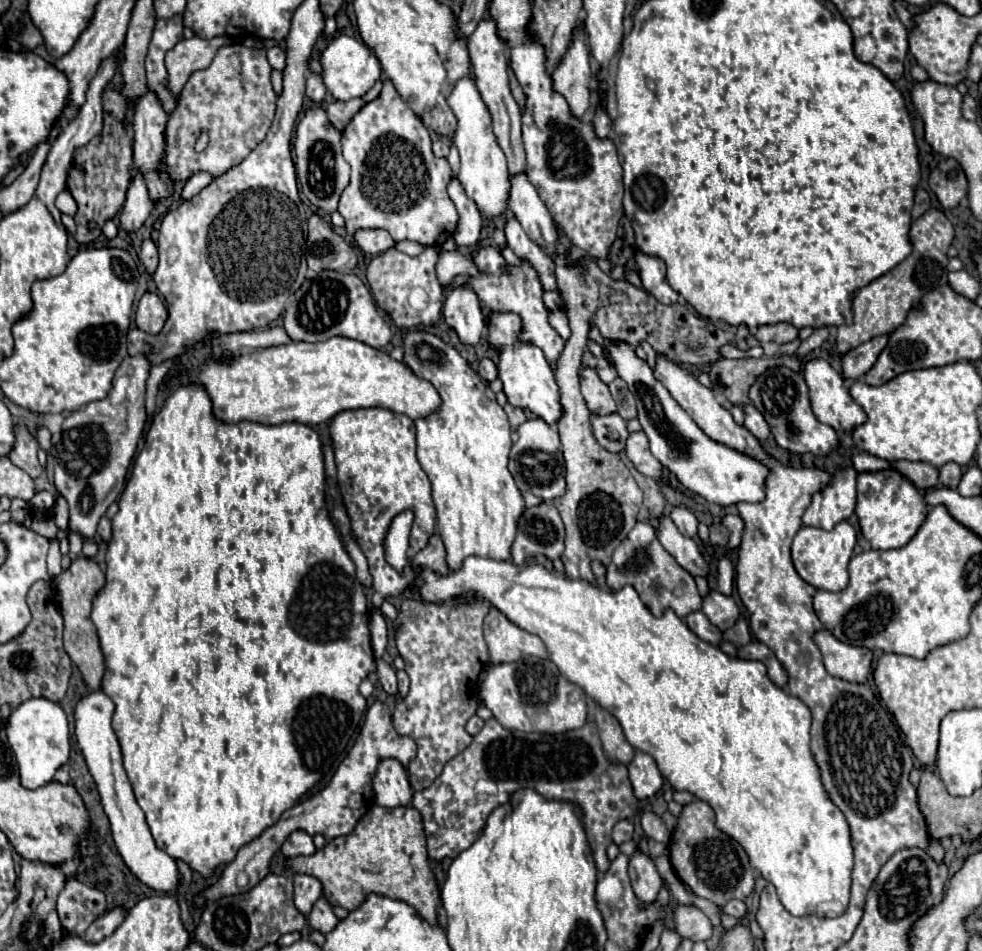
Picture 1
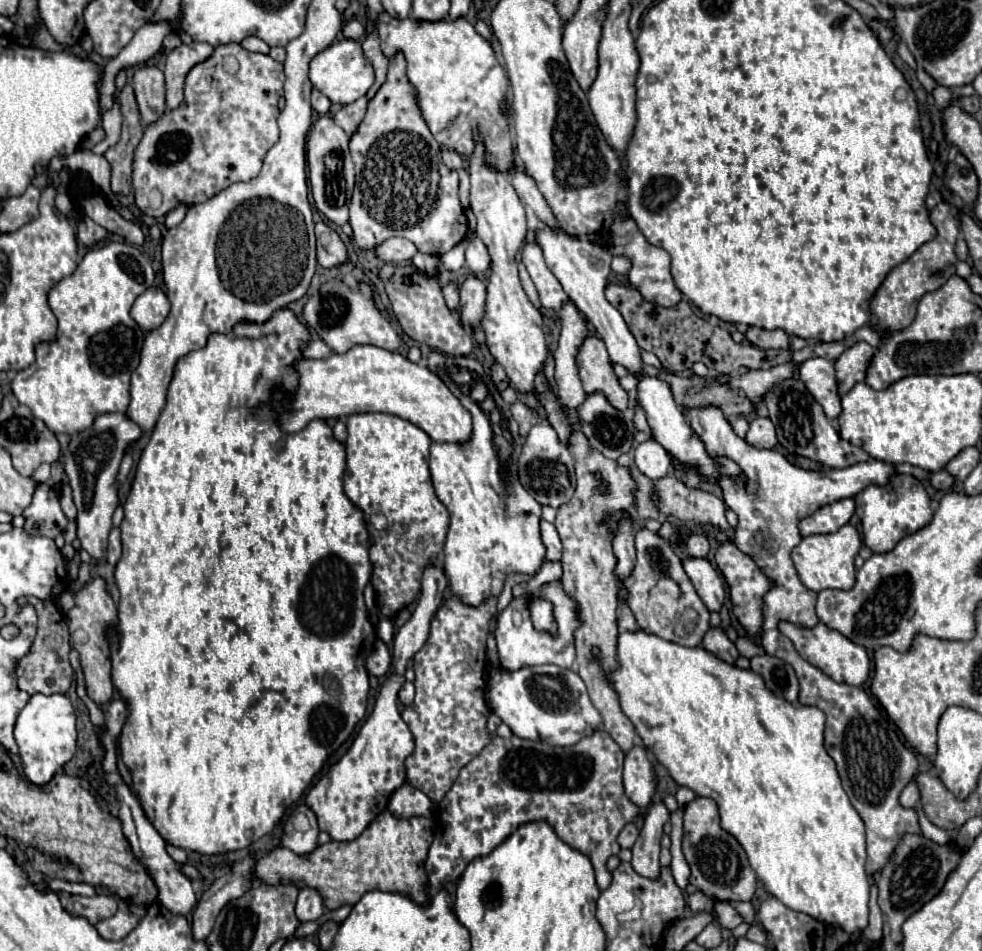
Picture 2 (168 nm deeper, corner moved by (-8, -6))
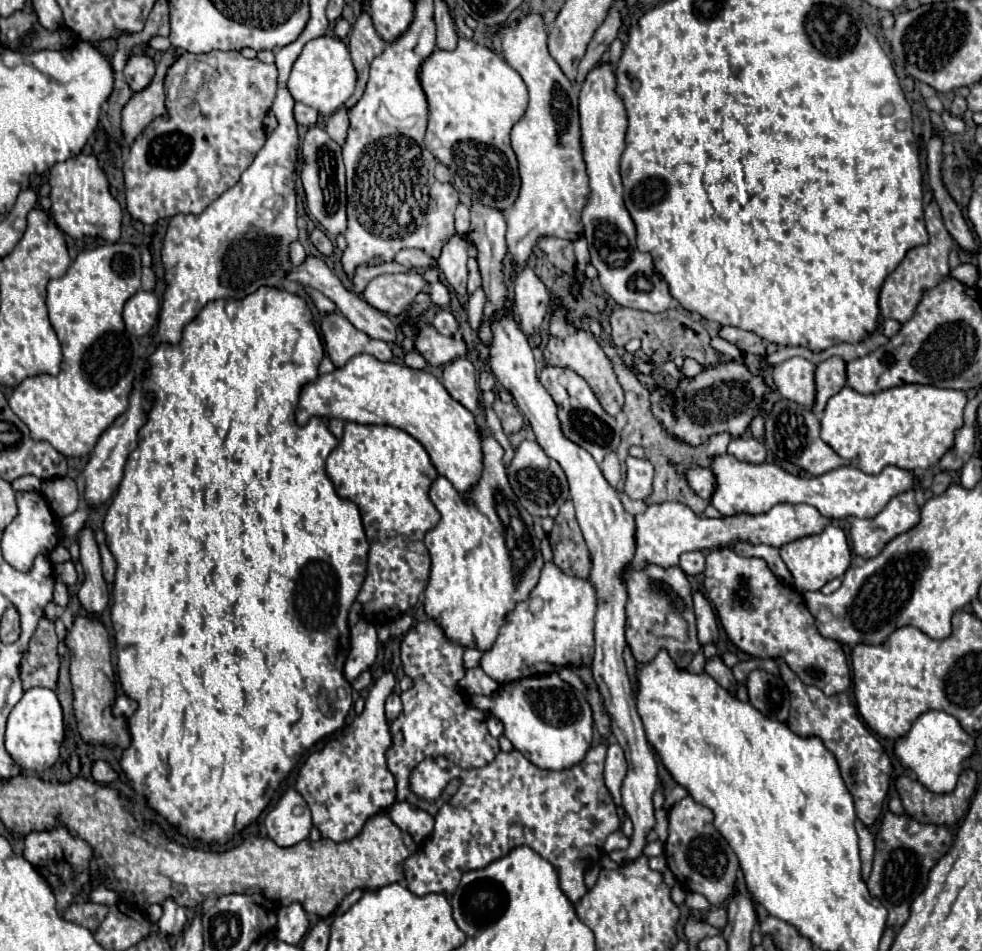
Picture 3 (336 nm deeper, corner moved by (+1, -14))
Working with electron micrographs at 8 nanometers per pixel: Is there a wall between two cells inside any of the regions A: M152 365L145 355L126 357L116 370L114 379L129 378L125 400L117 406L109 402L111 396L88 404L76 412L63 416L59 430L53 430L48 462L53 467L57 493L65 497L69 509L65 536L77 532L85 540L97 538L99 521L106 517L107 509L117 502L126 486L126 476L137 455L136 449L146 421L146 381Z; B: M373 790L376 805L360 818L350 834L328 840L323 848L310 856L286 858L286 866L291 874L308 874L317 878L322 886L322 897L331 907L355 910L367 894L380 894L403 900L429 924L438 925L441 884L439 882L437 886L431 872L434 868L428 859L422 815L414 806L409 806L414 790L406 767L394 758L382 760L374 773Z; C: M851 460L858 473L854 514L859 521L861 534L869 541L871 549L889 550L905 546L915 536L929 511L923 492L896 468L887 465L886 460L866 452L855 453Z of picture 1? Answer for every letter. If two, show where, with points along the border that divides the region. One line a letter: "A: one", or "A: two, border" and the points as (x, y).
A: one
B: two, border (376, 805), (392, 808), (408, 806)
C: two, border (888, 465), (884, 469), (877, 471), (862, 471), (858, 473)

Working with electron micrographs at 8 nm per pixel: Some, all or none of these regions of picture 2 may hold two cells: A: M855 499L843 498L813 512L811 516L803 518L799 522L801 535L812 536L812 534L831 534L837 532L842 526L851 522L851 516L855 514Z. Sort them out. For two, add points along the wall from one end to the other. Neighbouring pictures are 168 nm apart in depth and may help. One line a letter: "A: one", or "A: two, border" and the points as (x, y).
A: one

